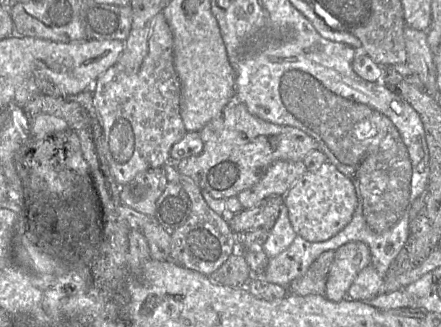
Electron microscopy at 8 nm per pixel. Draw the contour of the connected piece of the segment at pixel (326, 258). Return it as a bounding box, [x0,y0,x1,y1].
[287,251,334,295]

